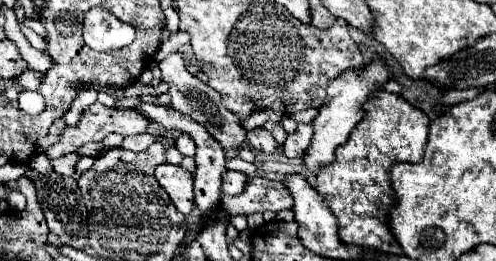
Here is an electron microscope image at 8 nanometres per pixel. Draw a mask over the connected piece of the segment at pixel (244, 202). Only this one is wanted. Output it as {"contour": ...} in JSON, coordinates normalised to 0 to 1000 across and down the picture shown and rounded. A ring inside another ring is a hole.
{"contour":[[[508,678],[488,747],[464,755],[456,747],[456,801],[464,801],[464,831],[472,816],[504,824],[504,816],[532,816],[532,808],[565,808],[585,801],[585,739],[581,724],[536,678]]]}

